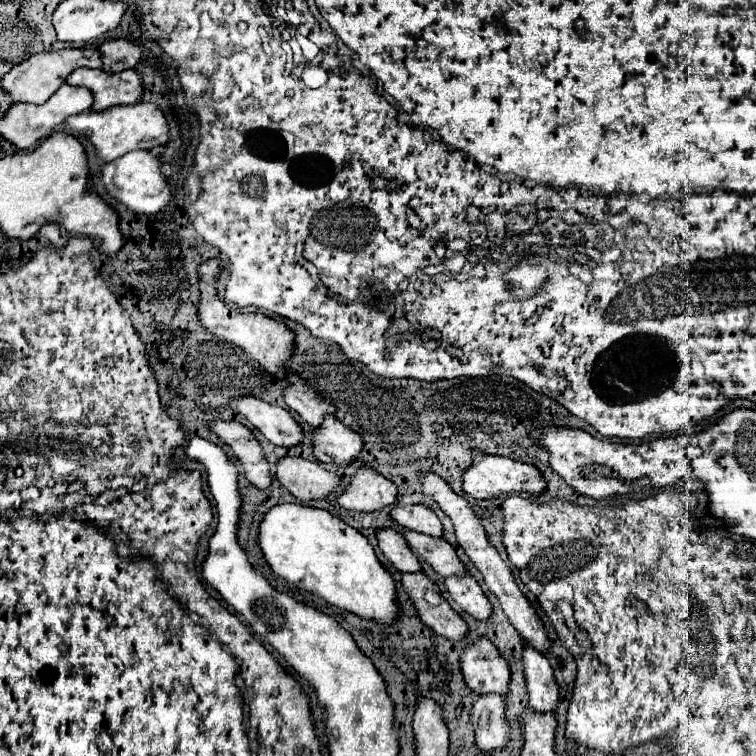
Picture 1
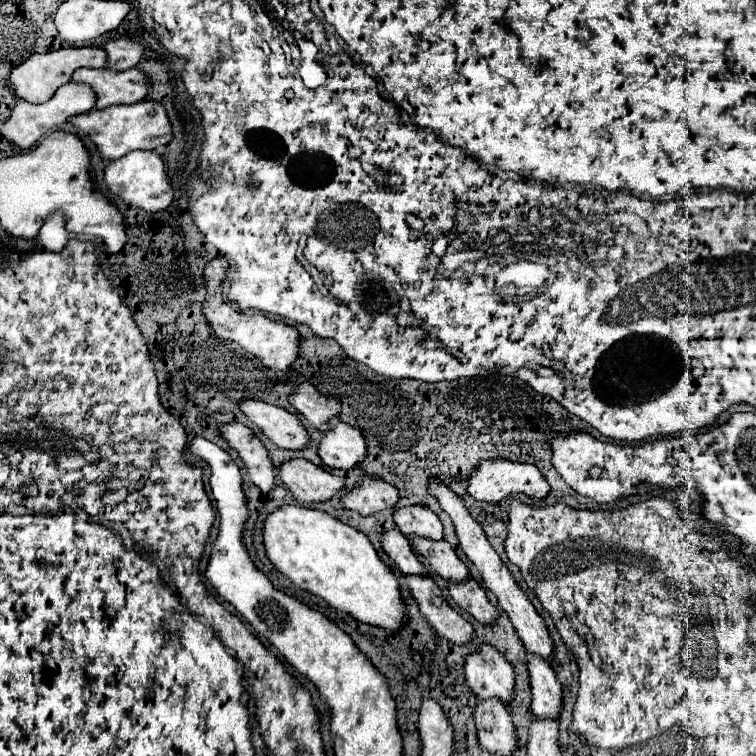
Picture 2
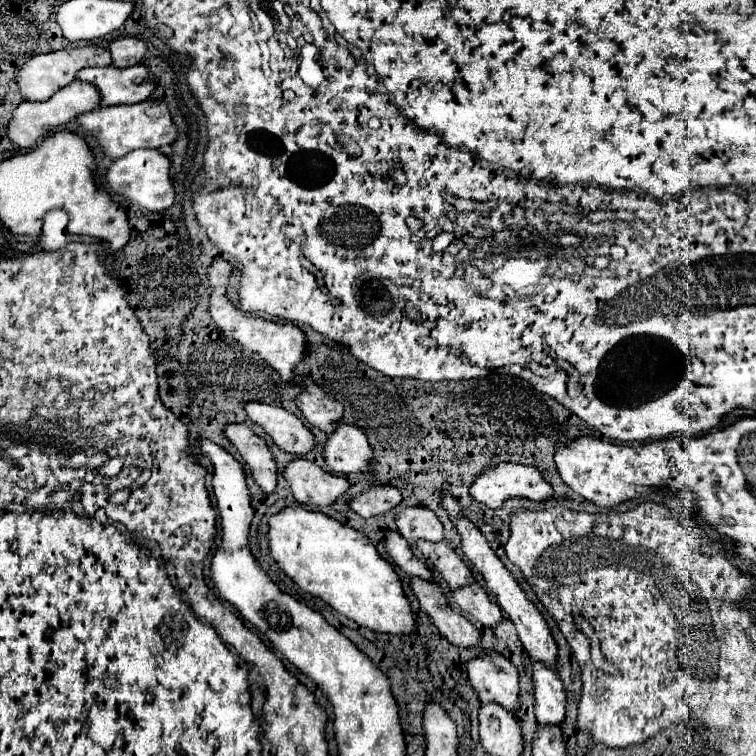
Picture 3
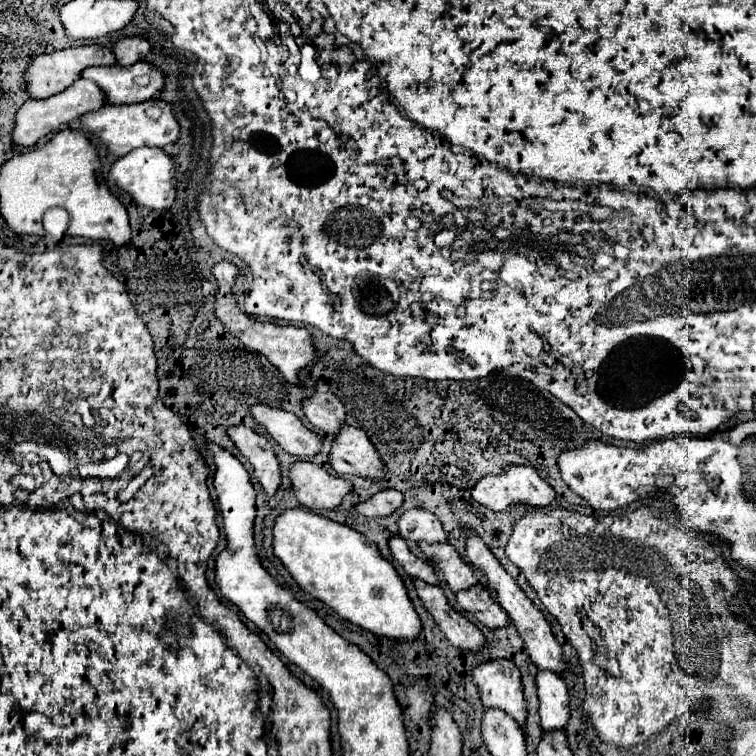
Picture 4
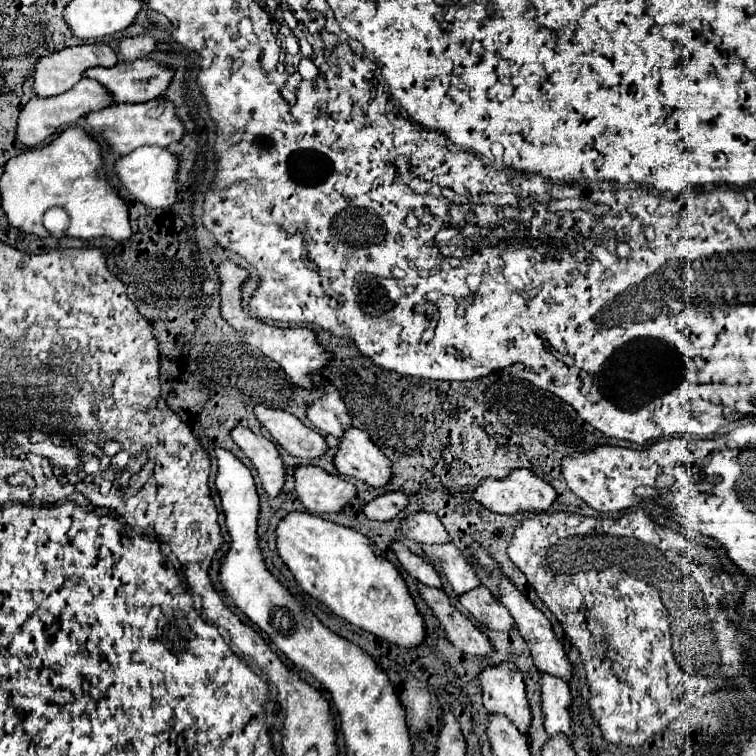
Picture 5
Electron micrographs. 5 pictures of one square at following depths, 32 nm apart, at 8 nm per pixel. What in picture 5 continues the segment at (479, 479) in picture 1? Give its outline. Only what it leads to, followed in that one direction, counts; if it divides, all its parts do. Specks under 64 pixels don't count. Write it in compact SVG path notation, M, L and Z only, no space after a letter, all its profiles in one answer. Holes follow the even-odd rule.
M516 468L506 478L486 478L474 490L476 502L480 502L484 508L488 508L492 512L500 512L500 514L512 514L518 510L542 512L542 510L548 510L552 506L554 498L556 498L556 490L550 484L546 484L544 480L540 480L528 468Z

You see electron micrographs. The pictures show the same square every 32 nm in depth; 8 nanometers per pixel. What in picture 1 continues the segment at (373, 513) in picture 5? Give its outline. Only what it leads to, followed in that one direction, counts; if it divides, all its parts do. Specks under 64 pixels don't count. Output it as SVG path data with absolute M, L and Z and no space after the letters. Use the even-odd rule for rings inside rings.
M360 466L352 476L348 488L338 494L338 504L346 510L374 512L396 502L396 484L386 480L370 466Z

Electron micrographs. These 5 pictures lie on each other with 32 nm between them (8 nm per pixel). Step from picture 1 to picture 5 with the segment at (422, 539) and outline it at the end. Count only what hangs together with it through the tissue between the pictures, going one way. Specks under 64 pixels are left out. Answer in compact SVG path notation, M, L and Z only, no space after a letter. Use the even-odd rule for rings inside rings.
M424 544L422 550L426 552L428 560L432 560L440 570L444 572L446 580L450 582L452 590L456 594L468 592L480 584L480 580L474 574L472 564L462 556L460 550L454 548L454 544Z

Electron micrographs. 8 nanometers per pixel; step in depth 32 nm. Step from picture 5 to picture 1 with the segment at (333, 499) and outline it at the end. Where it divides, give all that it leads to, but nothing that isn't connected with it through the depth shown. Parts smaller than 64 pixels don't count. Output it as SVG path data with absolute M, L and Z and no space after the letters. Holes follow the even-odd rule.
M284 456L276 462L276 480L300 502L324 498L338 486L338 476L320 462Z

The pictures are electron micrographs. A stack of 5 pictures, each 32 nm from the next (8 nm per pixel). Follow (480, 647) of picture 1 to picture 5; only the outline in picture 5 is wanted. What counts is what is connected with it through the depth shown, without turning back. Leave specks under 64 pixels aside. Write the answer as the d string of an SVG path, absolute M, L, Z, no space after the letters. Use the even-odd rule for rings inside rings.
M512 662L486 666L478 672L482 700L488 712L504 712L520 732L526 734L530 724L530 708L524 692L520 670Z

